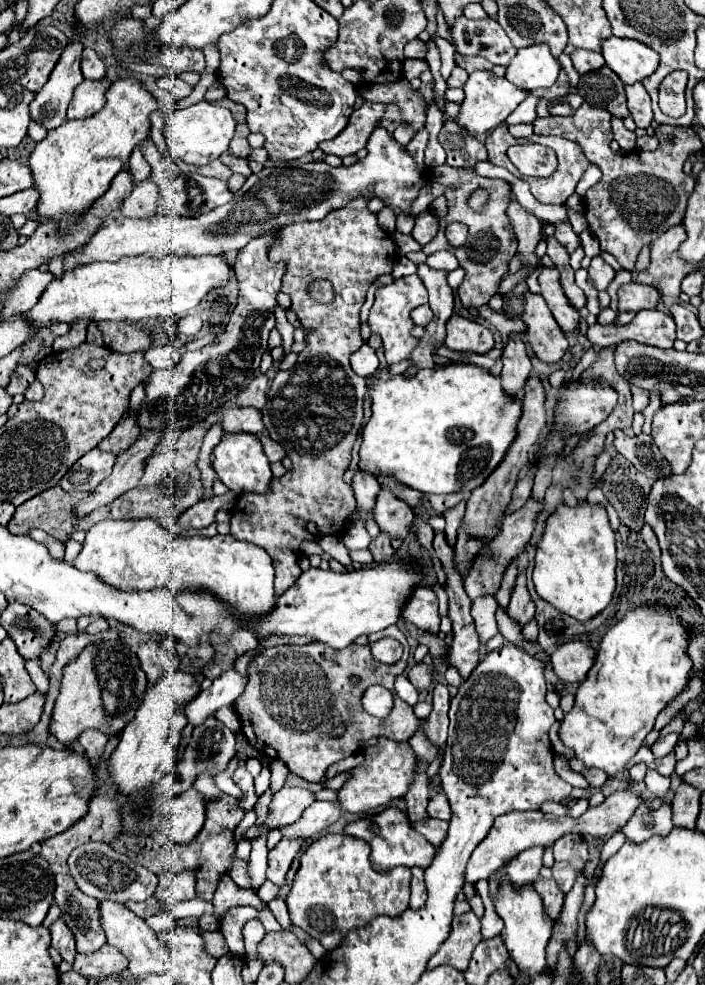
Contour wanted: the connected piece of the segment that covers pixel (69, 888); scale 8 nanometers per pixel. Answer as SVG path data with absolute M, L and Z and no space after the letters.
M68 873L56 875L54 899L62 911L64 923L76 937L78 951L84 955L98 951L106 943L104 931L98 921L98 901L84 895Z

